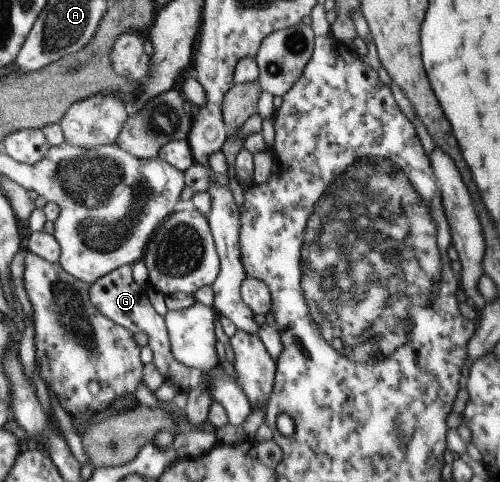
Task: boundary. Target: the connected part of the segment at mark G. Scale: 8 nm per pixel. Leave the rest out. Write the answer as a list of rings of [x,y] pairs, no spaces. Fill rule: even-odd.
[[[123,265],[106,277],[100,278],[96,283],[91,284],[90,295],[91,302],[107,318],[113,319],[118,325],[124,326],[134,333],[145,333],[149,339],[148,347],[152,349],[154,355],[153,363],[164,377],[164,382],[168,386],[170,385],[175,393],[190,393],[195,383],[197,372],[191,367],[180,363],[174,355],[167,321],[150,303],[150,297],[146,293],[145,286],[141,286],[136,281],[133,274],[133,265]]]

